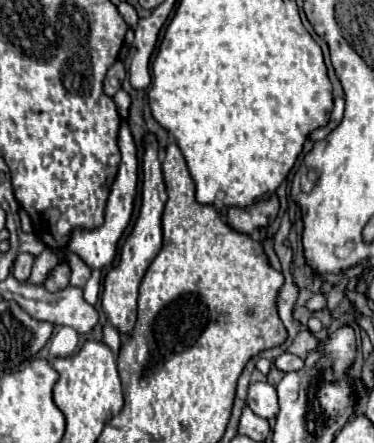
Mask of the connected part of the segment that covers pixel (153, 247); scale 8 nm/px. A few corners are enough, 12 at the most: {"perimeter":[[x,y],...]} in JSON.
{"perimeter":[[156,139],[142,159],[142,207],[102,307],[122,335],[136,323],[140,281],[162,249],[166,187]]}

